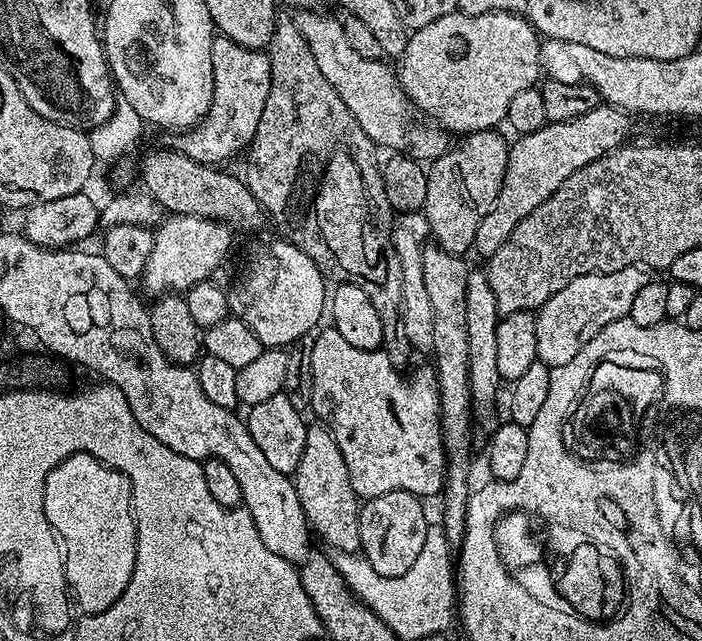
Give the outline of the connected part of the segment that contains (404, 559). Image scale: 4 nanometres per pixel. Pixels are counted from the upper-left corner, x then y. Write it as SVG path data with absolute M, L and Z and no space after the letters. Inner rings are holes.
M406 490L369 496L360 506L360 552L384 578L398 578L417 561L425 543L430 517L424 513L425 501Z

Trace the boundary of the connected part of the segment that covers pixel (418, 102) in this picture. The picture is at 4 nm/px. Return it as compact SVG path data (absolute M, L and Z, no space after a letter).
M457 10L438 18L438 22L430 22L430 26L415 29L409 35L406 50L398 58L398 79L417 113L435 122L445 132L467 134L487 128L495 129L500 126L496 124L503 125L507 121L510 101L521 90L533 87L541 79L541 43L536 29L523 15L515 12L491 12L471 16Z

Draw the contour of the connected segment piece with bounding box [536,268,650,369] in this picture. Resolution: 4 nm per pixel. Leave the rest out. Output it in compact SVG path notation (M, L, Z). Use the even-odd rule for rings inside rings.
M627 268L613 272L595 272L574 278L570 286L562 286L558 294L550 297L536 312L538 330L537 361L547 364L549 369L566 366L594 334L598 334L610 322L623 320L628 315L634 297L642 286L646 286L650 276L643 268Z

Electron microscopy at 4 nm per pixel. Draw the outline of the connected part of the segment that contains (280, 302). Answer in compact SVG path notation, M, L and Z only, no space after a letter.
M275 239L253 254L240 281L237 279L227 290L229 313L246 322L246 326L254 330L254 338L265 348L284 348L292 344L301 336L309 335L326 316L324 273L310 254L302 254L298 246L286 239Z

